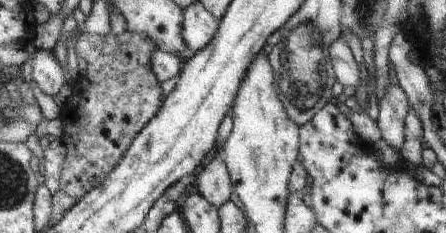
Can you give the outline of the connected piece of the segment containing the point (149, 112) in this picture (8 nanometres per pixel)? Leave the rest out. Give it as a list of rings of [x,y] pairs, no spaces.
[[[124,32],[108,36],[84,33],[78,37],[78,43],[73,47],[73,57],[84,57],[88,62],[88,69],[84,74],[75,73],[71,87],[70,101],[64,103],[62,115],[63,123],[61,142],[66,147],[65,161],[62,162],[60,190],[75,200],[81,200],[91,189],[98,187],[103,179],[116,167],[122,159],[130,143],[137,133],[158,113],[164,97],[161,81],[151,68],[150,56],[156,49],[154,42],[136,32]]]

